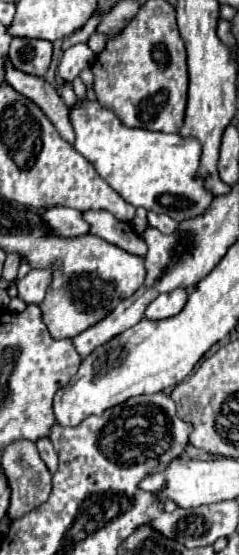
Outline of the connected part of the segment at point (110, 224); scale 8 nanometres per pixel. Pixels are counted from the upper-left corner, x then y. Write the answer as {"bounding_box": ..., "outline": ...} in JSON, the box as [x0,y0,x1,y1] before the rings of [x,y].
{"bounding_box":[84,211,146,257],"outline":[[[86,211],[84,221],[90,223],[92,233],[102,237],[104,241],[132,253],[138,257],[146,257],[146,243],[144,239],[134,231],[130,223],[118,221],[110,211]]]}

